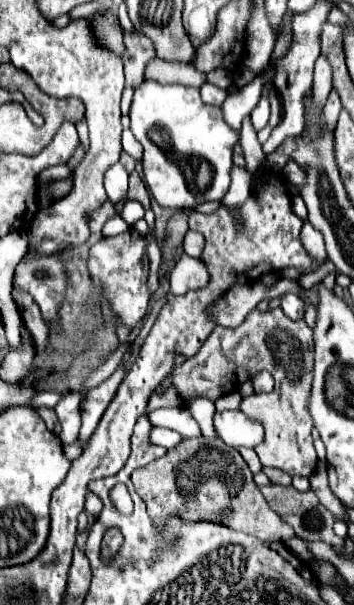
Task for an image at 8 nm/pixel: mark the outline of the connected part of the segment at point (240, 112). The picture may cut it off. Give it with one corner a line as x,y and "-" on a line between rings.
272,67
263,75
263,77
257,77
253,83
249,83
247,87
243,87
239,93
235,95
229,95
223,103
223,117
225,117
225,123
235,129
237,133
241,133
241,121
245,115
249,115
253,111
253,107
257,105
259,101
259,95
261,95
261,85
265,83
273,83
273,77
275,75
275,68

